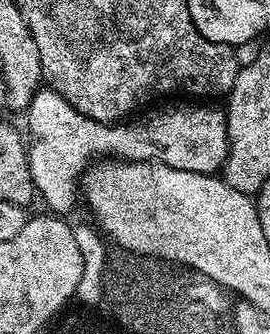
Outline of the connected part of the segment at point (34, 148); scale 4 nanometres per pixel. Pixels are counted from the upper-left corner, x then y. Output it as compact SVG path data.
M40 89L38 92L36 92L35 96L33 97L33 101L27 106L26 112L25 112L25 118L27 118L27 131L26 134L29 136L29 142L27 143L27 164L29 165L29 173L31 174L31 179L35 183L35 190L37 192L38 198L41 200L44 199L45 202L47 202L47 207L49 210L48 212L51 213L67 213L63 211L67 211L70 209L71 206L75 203L75 194L78 196L81 191L81 180L87 170L88 167L92 166L96 161L102 160L104 157L114 157L117 159L128 159L129 162L133 161L151 161L152 163L164 163L165 165L169 165L173 169L185 169L189 173L205 173L206 175L213 175L216 174L222 168L224 161L227 159L227 153L229 150L229 144L227 141L227 112L224 110L222 106L219 107L211 107L215 105L208 105L206 102L203 101L183 101L180 102L183 103L180 105L180 107L159 107L156 109L156 111L148 110L146 113L148 115L140 114L138 117L132 117L122 123L102 123L101 121L93 121L89 117L85 117L85 113L77 113L77 109L73 109L73 105L69 105L69 101L65 101L65 97L61 97L61 93L57 93L56 91L50 90L50 89Z

